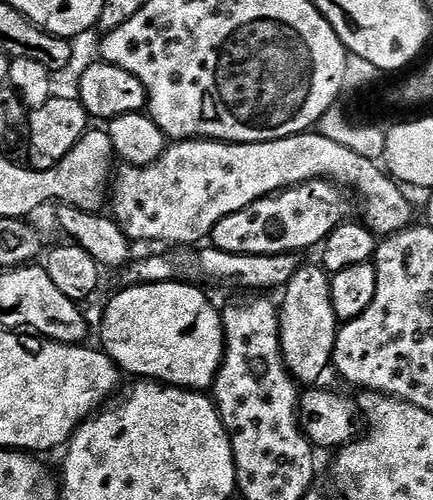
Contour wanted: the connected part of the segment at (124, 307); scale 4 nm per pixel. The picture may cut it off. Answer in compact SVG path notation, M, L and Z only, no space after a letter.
M183 280L121 288L121 293L114 294L112 302L104 309L104 322L100 325L103 352L125 374L133 373L133 378L151 379L176 385L179 389L211 390L216 383L216 373L224 361L224 322L221 310L215 309L211 299L200 289L203 288Z

